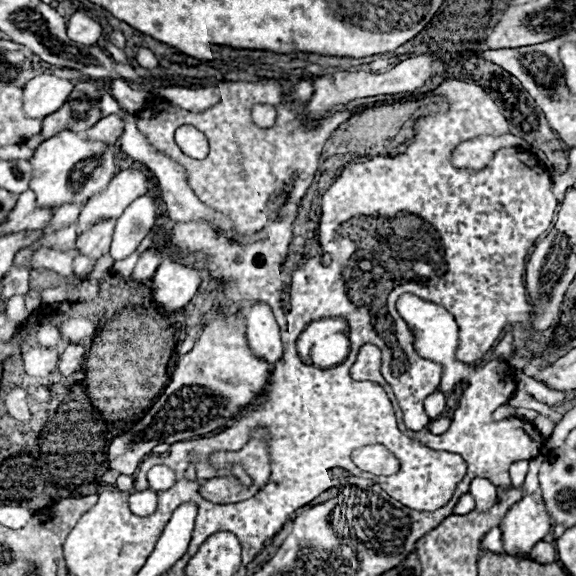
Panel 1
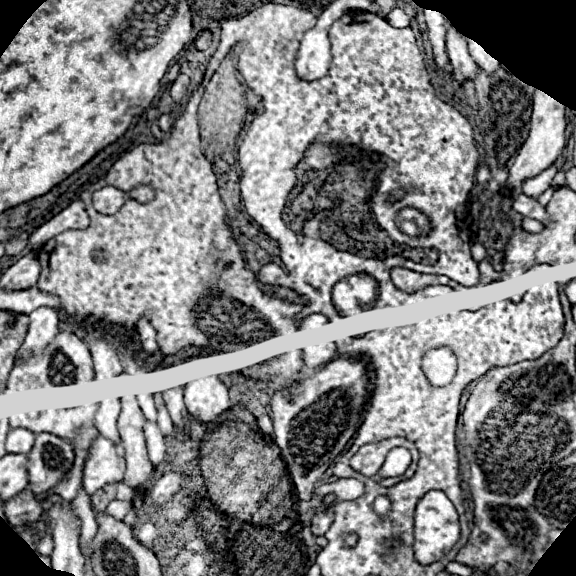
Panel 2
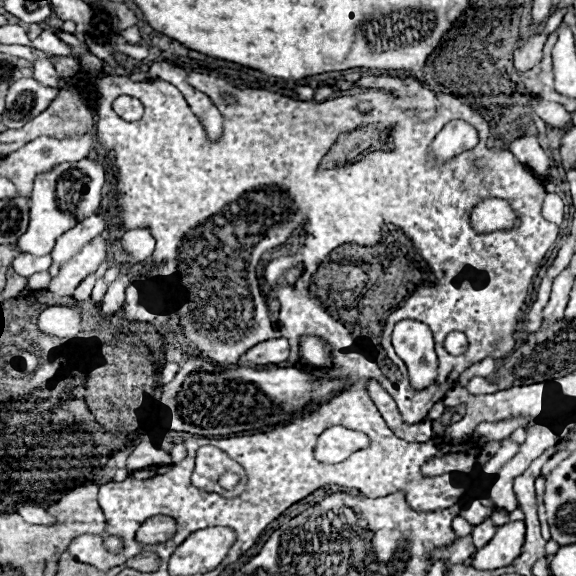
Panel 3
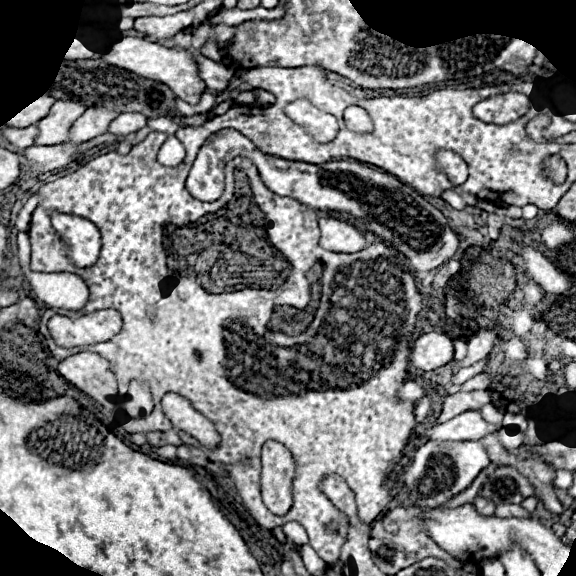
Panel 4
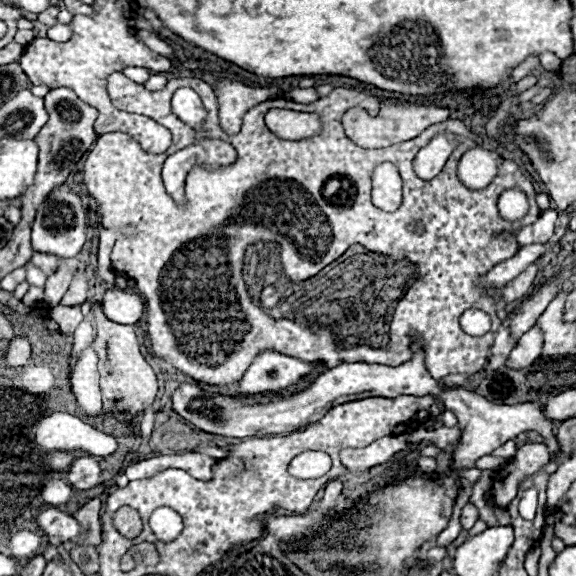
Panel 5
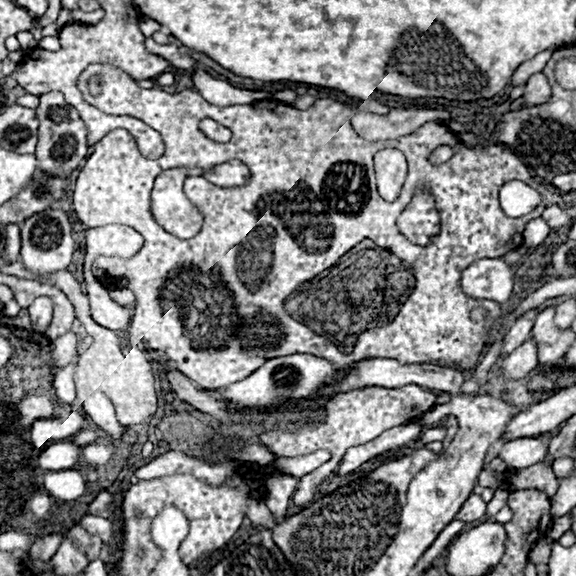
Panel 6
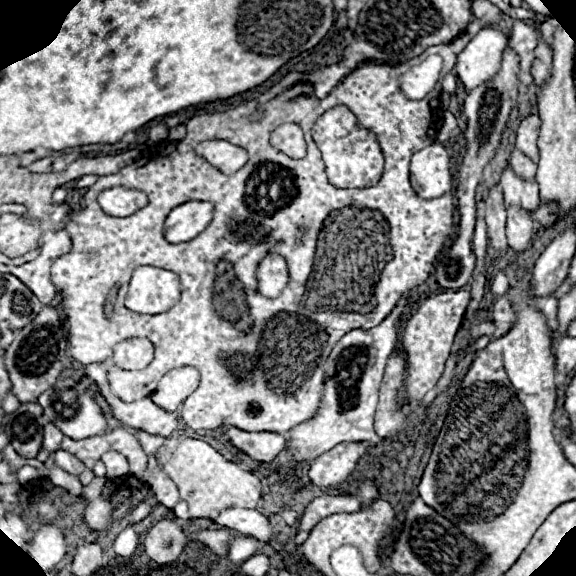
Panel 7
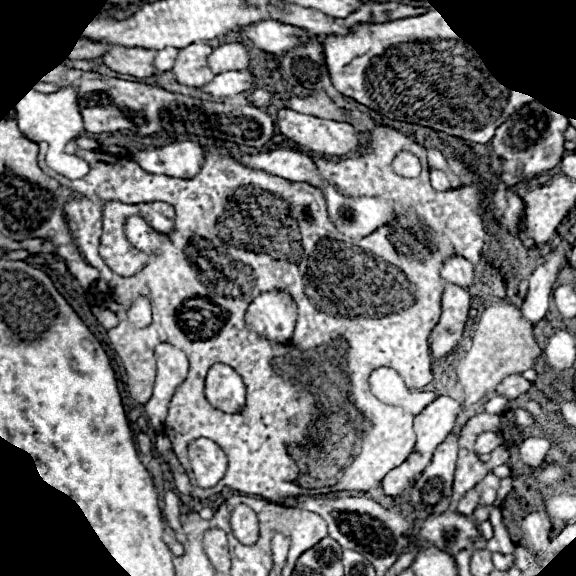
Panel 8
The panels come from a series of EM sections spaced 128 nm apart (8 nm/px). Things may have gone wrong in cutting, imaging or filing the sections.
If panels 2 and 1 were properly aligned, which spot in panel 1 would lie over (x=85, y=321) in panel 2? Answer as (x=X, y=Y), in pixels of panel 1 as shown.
(x=128, y=171)

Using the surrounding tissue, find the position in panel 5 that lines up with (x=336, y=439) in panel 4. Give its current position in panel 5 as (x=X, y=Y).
(x=169, y=183)

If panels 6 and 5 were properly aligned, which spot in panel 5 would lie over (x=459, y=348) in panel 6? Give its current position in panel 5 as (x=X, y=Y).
(x=453, y=355)

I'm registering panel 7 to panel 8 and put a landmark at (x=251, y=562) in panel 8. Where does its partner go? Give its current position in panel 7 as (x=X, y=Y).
(x=18, y=228)

